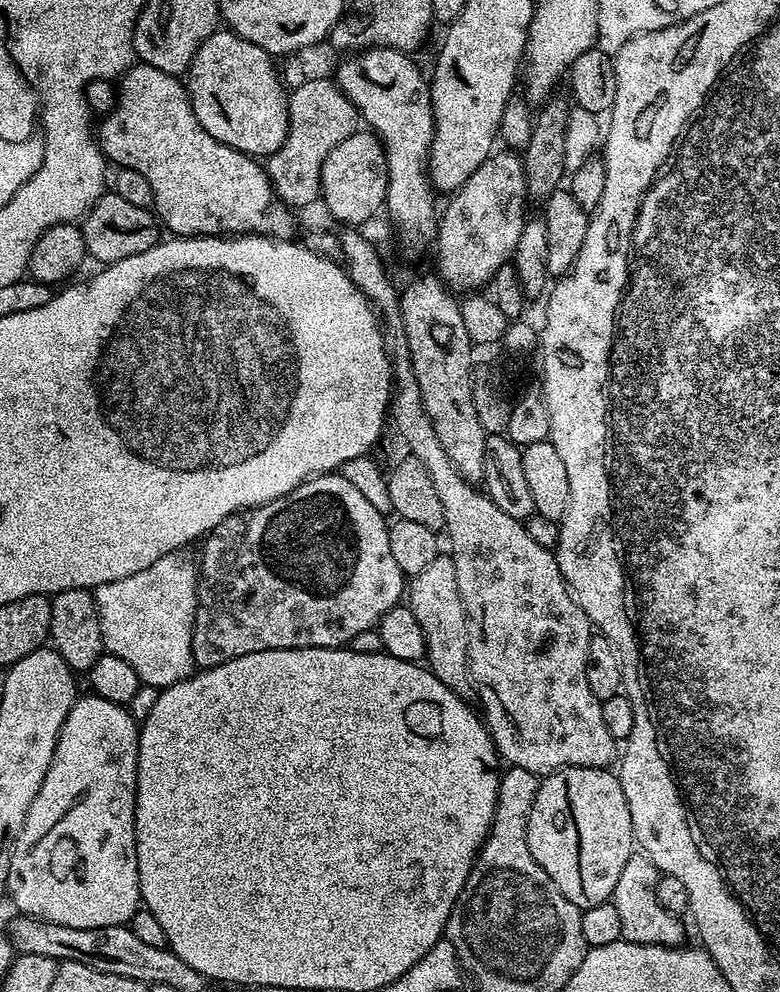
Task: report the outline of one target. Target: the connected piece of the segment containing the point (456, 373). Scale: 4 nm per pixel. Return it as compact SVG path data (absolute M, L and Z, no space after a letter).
M439 275L416 276L400 292L400 317L406 330L406 342L422 390L422 406L434 422L434 434L442 442L442 450L450 454L450 462L474 485L479 485L486 470L486 433L474 404L472 393L474 345L466 334L466 322L460 313L460 300Z

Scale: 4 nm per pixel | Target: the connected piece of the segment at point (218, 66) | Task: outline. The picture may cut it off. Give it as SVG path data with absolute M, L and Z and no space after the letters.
M231 30L212 32L210 38L202 42L202 46L194 54L192 64L188 67L186 87L188 97L192 99L194 114L198 122L202 122L206 134L253 158L267 158L280 149L282 142L286 142L288 133L288 96L286 88L284 92L283 86L280 85L272 64L273 57L269 56L266 50L262 50L262 46L246 42L246 38L237 36Z

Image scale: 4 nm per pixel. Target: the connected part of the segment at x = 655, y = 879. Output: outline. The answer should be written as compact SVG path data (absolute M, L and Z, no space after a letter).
M633 851L632 857L626 862L618 883L614 885L610 903L622 921L622 937L632 944L649 944L650 946L662 946L663 948L678 948L685 943L684 920L679 916L670 914L658 902L656 887L661 878L660 869L654 866L654 862L643 852Z

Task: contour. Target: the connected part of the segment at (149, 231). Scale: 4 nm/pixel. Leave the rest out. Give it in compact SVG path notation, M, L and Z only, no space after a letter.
M111 190L99 196L95 206L83 217L82 231L85 253L91 259L93 256L94 259L101 260L99 263L104 266L122 262L122 258L130 258L134 254L142 254L142 250L150 250L162 239L157 217L149 209L133 206L131 202L118 198L118 194Z

